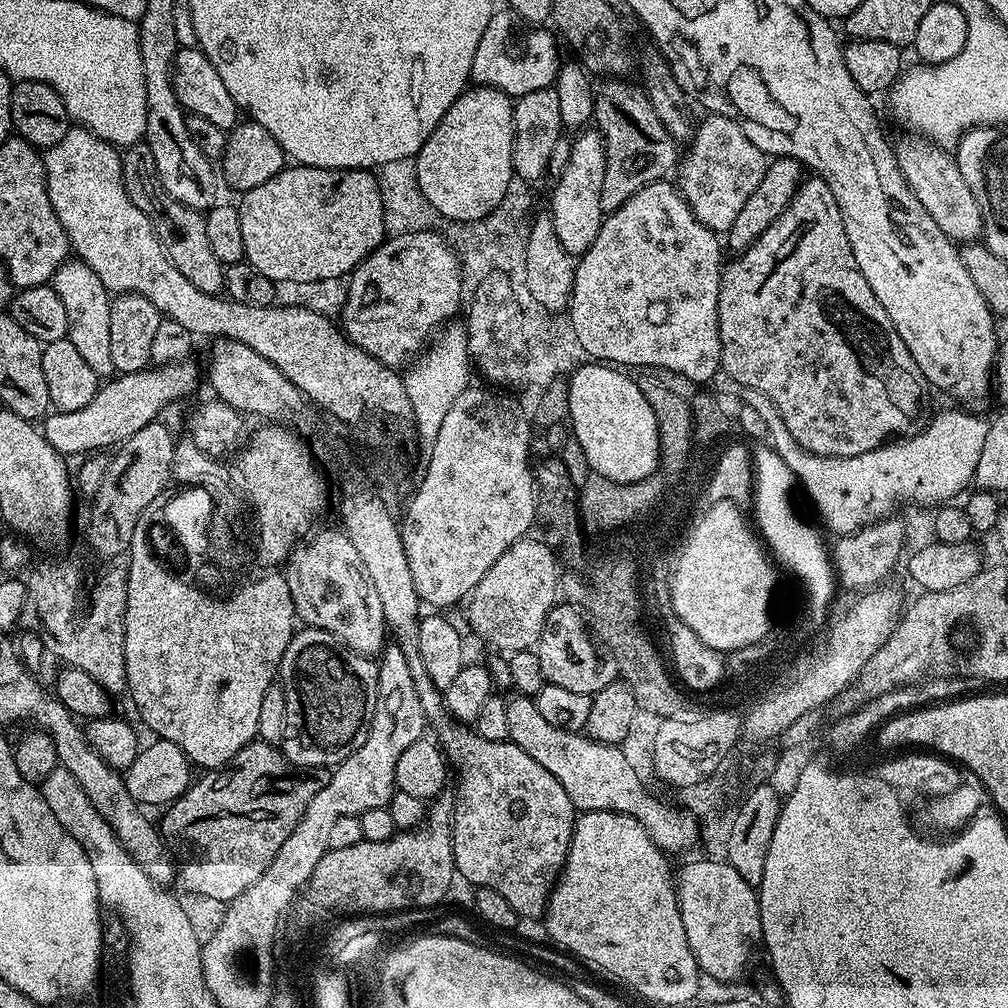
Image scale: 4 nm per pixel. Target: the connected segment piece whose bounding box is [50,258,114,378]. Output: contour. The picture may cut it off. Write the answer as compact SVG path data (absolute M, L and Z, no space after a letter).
M69 258L61 264L60 269L52 275L52 289L62 298L62 306L66 306L68 334L66 339L90 362L97 377L108 378L113 375L110 358L110 306L112 300L106 286L102 286L102 278L90 270L79 258Z

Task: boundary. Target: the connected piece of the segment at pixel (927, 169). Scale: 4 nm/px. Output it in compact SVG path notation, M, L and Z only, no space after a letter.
M905 134L894 147L898 166L918 202L926 206L926 214L938 222L942 234L946 234L957 245L970 244L981 239L984 223L978 210L978 202L974 202L974 194L970 194L970 186L966 186L966 178L962 178L962 170L958 170L955 159L945 149L937 147L921 135Z

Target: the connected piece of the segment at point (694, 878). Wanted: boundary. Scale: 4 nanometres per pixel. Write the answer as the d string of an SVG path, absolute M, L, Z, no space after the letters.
M720 858L720 860L692 860L689 864L684 864L681 868L678 868L678 879L675 881L676 886L676 901L678 902L678 906L680 907L680 913L682 914L682 926L686 926L686 942L690 942L690 950L694 954L694 958L696 959L696 965L700 967L701 973L705 977L708 976L712 980L740 980L743 978L744 975L748 972L748 967L752 964L752 955L755 954L756 948L758 952L758 945L761 943L762 937L760 935L760 898L757 892L757 889L753 887L753 885L748 884L746 882L746 878L742 878L742 874L738 874L738 870L734 870L734 866L730 866L728 864L727 859Z

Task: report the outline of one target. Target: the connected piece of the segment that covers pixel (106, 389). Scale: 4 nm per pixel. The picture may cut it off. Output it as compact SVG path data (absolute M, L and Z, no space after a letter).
M185 358L176 364L149 366L141 372L113 375L97 387L94 398L90 398L90 402L86 402L82 410L53 411L43 417L42 431L46 442L50 442L50 446L54 446L54 450L58 450L65 458L96 454L99 453L96 452L99 448L115 449L128 440L130 434L138 434L142 426L153 423L159 417L156 415L167 404L172 404L175 400L184 400L195 390L196 383L202 380L202 372L190 361L191 359Z

